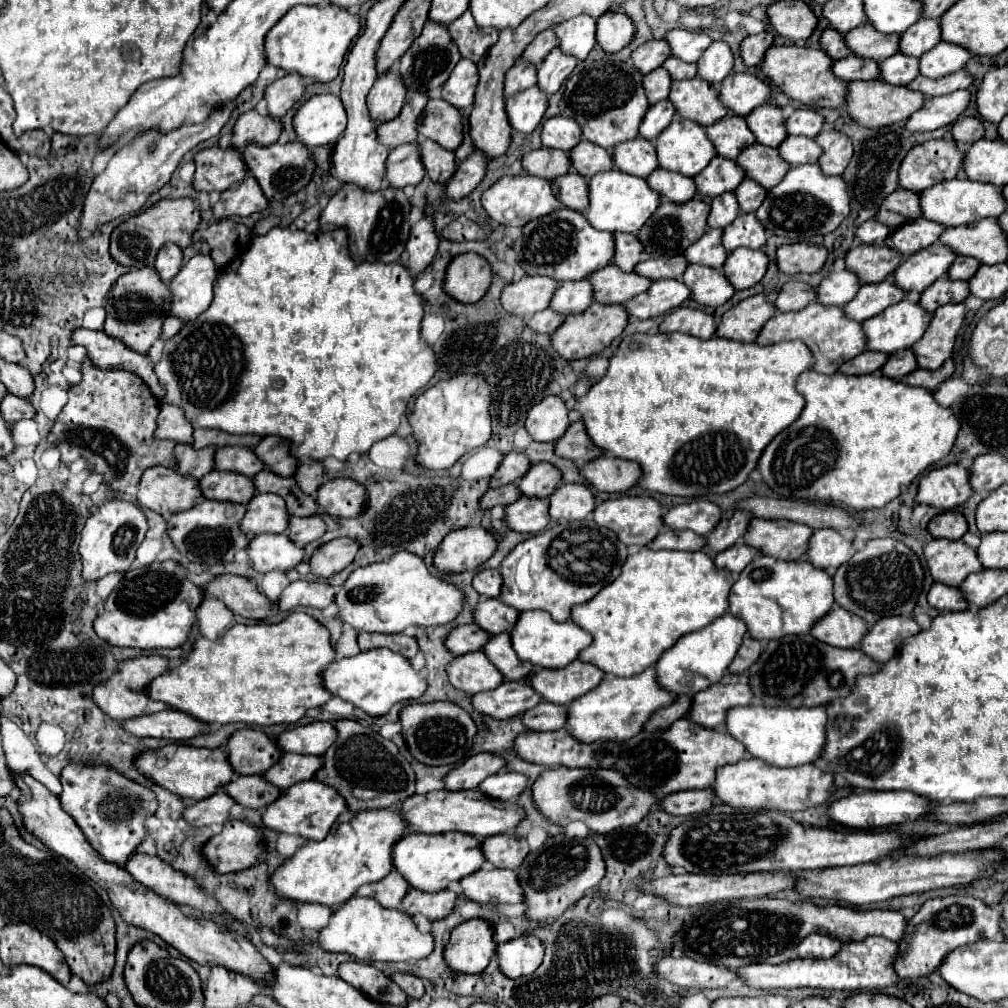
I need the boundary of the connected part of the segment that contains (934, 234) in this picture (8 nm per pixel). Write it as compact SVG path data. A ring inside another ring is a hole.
M918 217L910 223L904 223L896 231L886 237L886 247L902 253L902 257L910 257L926 247L930 247L934 241L938 241L944 227L940 223L928 221L924 217Z

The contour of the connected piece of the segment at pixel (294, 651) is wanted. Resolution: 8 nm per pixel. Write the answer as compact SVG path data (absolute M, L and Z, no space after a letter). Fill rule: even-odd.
M292 613L274 625L236 623L224 637L214 641L198 635L186 659L178 667L154 677L154 681L146 685L146 695L212 727L220 727L224 723L276 725L270 721L300 721L310 707L320 707L332 697L322 687L322 679L318 675L334 659L336 653L330 643L330 633L306 613Z

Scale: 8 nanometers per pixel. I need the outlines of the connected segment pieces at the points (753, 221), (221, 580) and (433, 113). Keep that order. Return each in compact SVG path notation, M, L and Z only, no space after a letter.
M740 213L728 227L724 227L722 245L728 253L732 253L738 247L750 247L750 249L762 249L766 243L766 233L760 221L748 213Z
M218 575L202 591L204 597L220 599L234 615L242 615L246 619L266 619L270 609L276 607L258 593L252 579L238 575Z
M430 99L418 121L418 133L454 151L462 143L462 117L458 109L444 99Z

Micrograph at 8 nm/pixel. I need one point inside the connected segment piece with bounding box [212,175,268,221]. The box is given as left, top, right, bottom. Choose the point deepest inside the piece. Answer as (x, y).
(241, 201)

